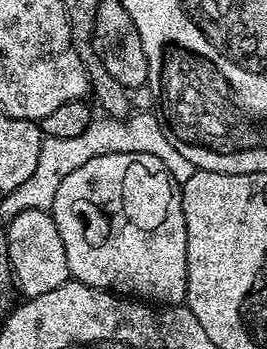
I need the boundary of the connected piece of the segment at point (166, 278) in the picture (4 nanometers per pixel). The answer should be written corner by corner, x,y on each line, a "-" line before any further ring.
145,152
103,155
74,170
74,174
69,174
62,181
62,186
58,186
58,194
50,209
58,226
58,234
62,234
62,246
66,246
66,262
71,279
152,306
183,305
188,299
188,271
181,191
165,164

